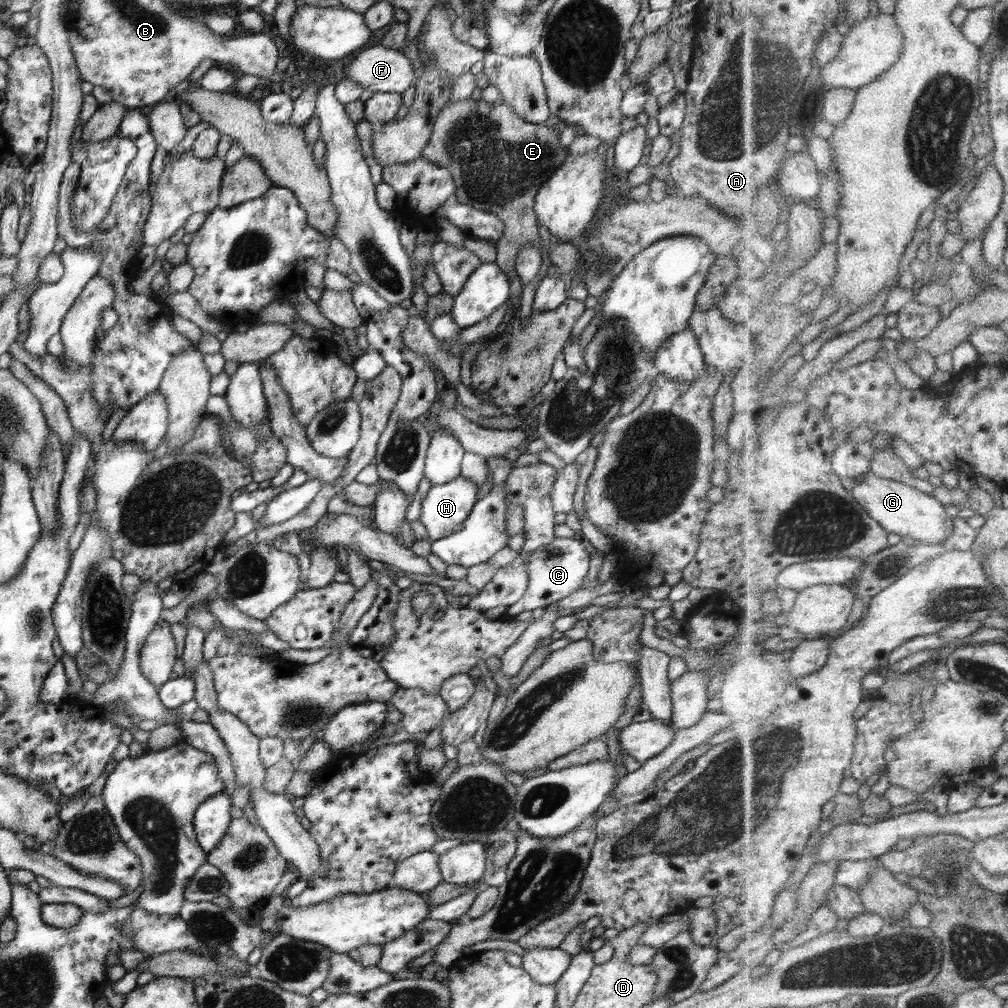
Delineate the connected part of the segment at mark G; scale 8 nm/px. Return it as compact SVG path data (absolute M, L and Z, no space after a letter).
M874 471L865 474L850 486L854 496L866 510L881 522L886 530L899 534L902 537L913 537L917 541L931 543L944 542L955 531L955 518L948 515L947 506L934 495L925 493L908 483L882 478Z

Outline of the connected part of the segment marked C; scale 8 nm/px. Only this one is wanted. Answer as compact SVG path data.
M555 537L550 544L545 544L541 550L528 553L526 560L529 574L528 588L518 602L509 606L508 616L516 617L524 610L533 611L535 608L548 608L553 603L570 596L573 592L586 589L589 586L586 576L590 570L590 552L586 550L586 546L580 540Z

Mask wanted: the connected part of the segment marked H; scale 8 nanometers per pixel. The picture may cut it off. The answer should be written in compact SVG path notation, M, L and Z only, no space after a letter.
M460 474L443 485L432 485L426 497L422 500L420 522L427 528L430 541L446 538L449 534L460 530L468 518L472 507L476 504L478 485L472 479Z

